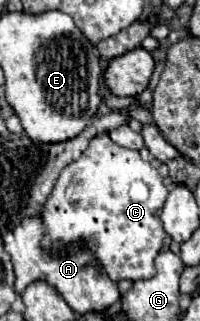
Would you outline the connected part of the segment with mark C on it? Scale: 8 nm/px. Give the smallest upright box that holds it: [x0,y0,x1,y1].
[41,132,169,282]

